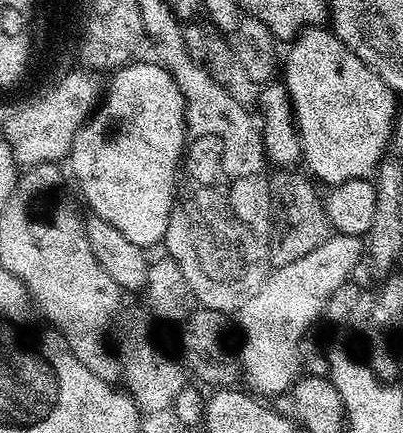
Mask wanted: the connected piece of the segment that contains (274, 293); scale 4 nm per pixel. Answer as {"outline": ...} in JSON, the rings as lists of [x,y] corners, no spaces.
{"outline":[[[335,233],[334,235],[329,235],[325,239],[325,243],[321,243],[321,247],[316,247],[313,251],[309,251],[309,255],[301,255],[301,259],[293,259],[289,263],[284,265],[276,264],[274,268],[270,270],[265,279],[263,286],[257,291],[257,295],[253,295],[247,300],[247,302],[241,306],[237,311],[237,318],[239,317],[239,329],[243,332],[243,350],[240,348],[238,350],[237,356],[239,358],[239,363],[241,366],[241,377],[245,382],[247,381],[246,388],[250,390],[252,394],[262,395],[264,398],[275,397],[278,393],[283,393],[292,388],[301,377],[301,371],[299,371],[299,344],[303,341],[303,336],[307,333],[307,328],[314,323],[315,320],[320,320],[323,317],[323,308],[325,303],[329,299],[329,295],[333,295],[333,291],[337,291],[337,287],[341,287],[346,283],[346,281],[352,280],[353,274],[351,272],[355,269],[355,264],[361,261],[361,258],[365,253],[365,245],[362,240],[358,237],[350,237],[344,233]]]}

